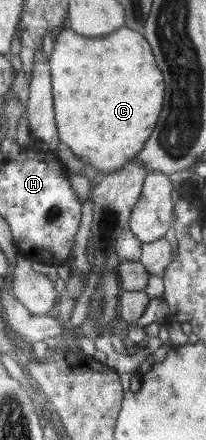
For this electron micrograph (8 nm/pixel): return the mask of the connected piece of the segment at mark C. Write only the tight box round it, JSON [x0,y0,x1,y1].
[49,26,162,174]

